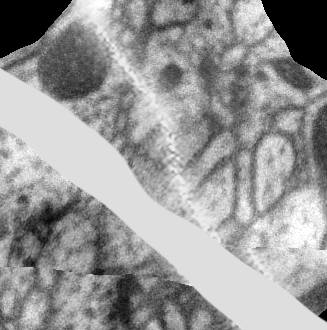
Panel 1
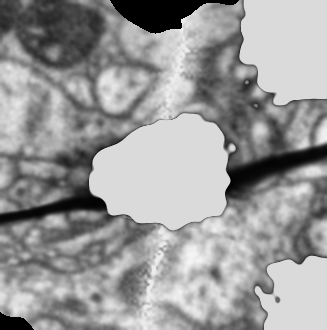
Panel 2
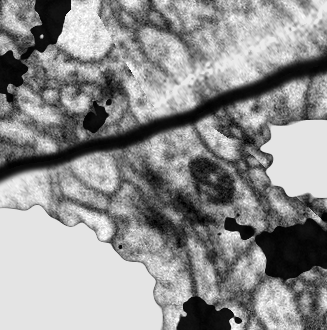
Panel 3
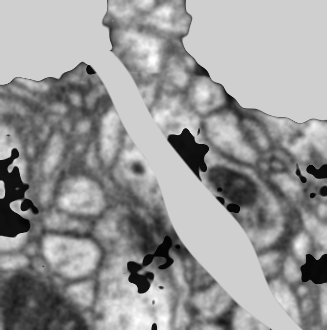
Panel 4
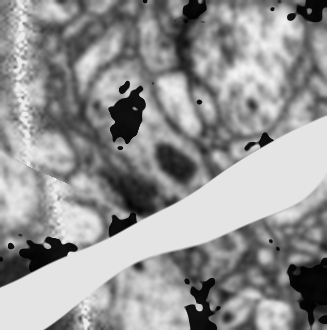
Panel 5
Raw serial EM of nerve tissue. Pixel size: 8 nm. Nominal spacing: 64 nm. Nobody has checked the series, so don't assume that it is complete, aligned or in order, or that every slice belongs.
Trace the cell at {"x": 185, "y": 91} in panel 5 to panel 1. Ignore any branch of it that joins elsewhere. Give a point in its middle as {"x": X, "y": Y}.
{"x": 143, "y": 116}

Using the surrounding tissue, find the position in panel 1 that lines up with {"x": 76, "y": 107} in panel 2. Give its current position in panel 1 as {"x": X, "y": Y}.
{"x": 284, "y": 110}

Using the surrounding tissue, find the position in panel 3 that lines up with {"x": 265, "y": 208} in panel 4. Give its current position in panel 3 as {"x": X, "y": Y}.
{"x": 239, "y": 204}

